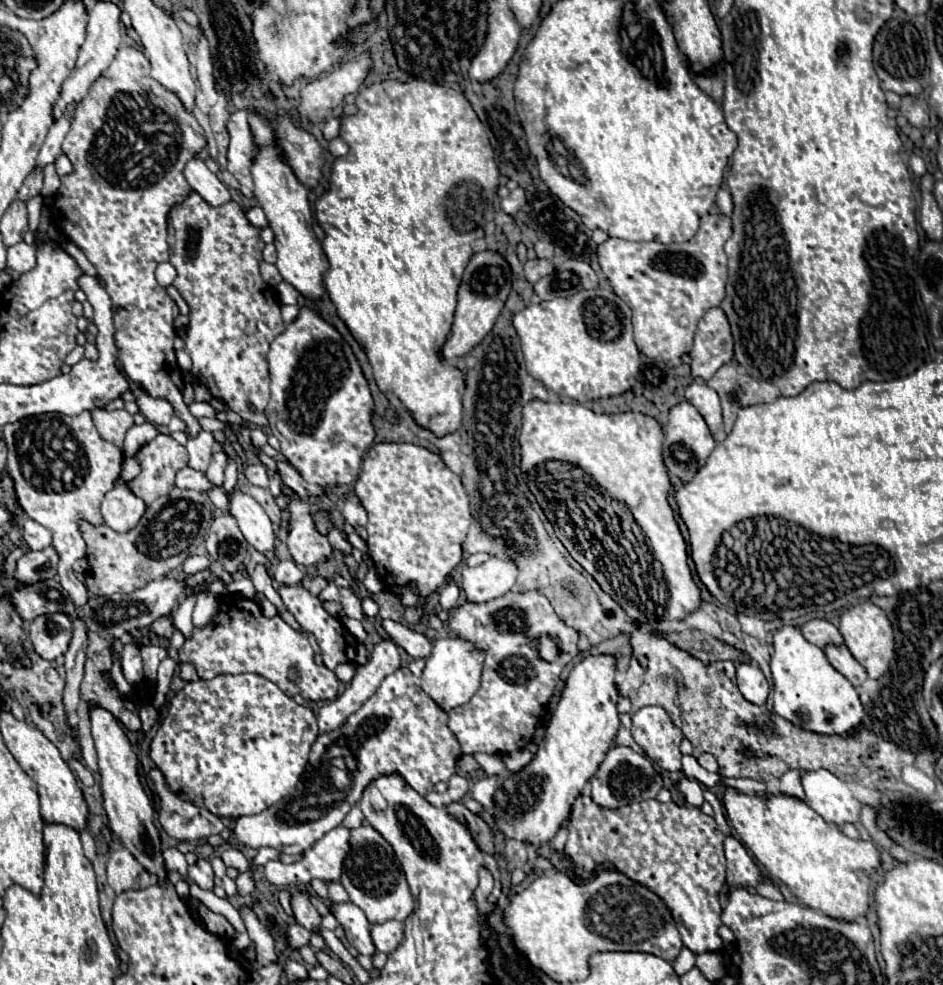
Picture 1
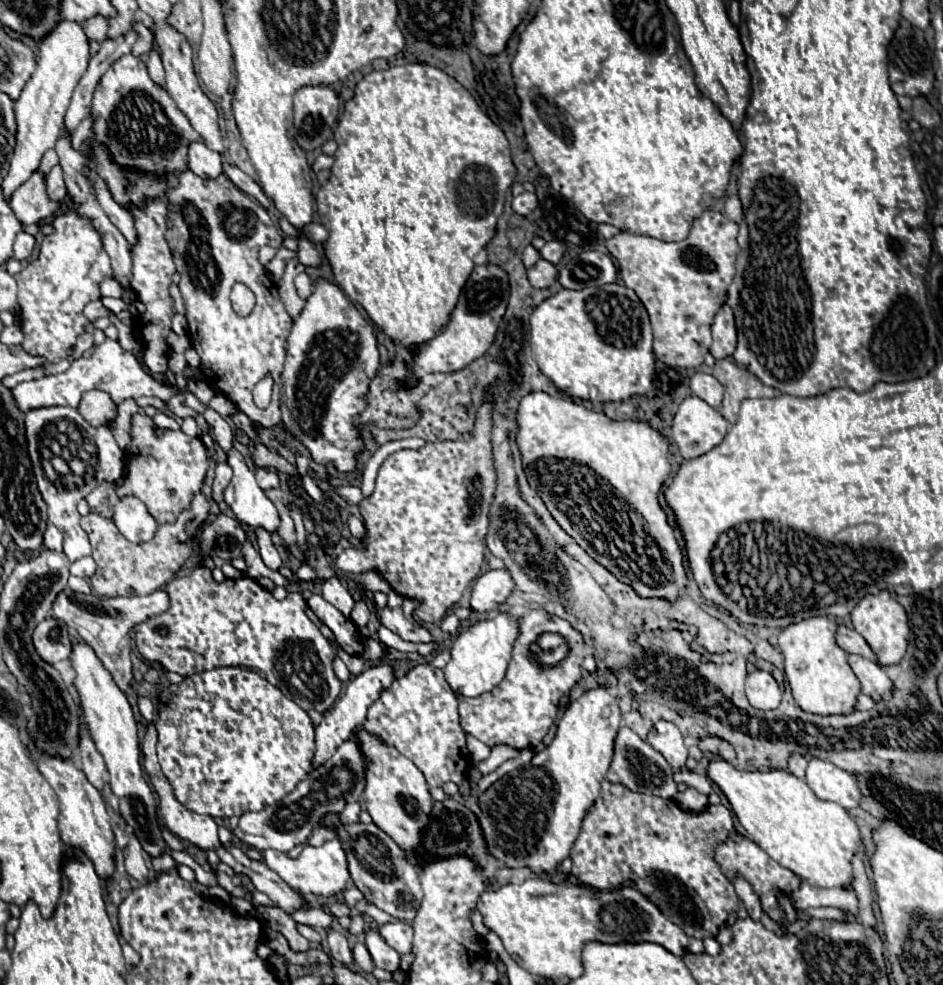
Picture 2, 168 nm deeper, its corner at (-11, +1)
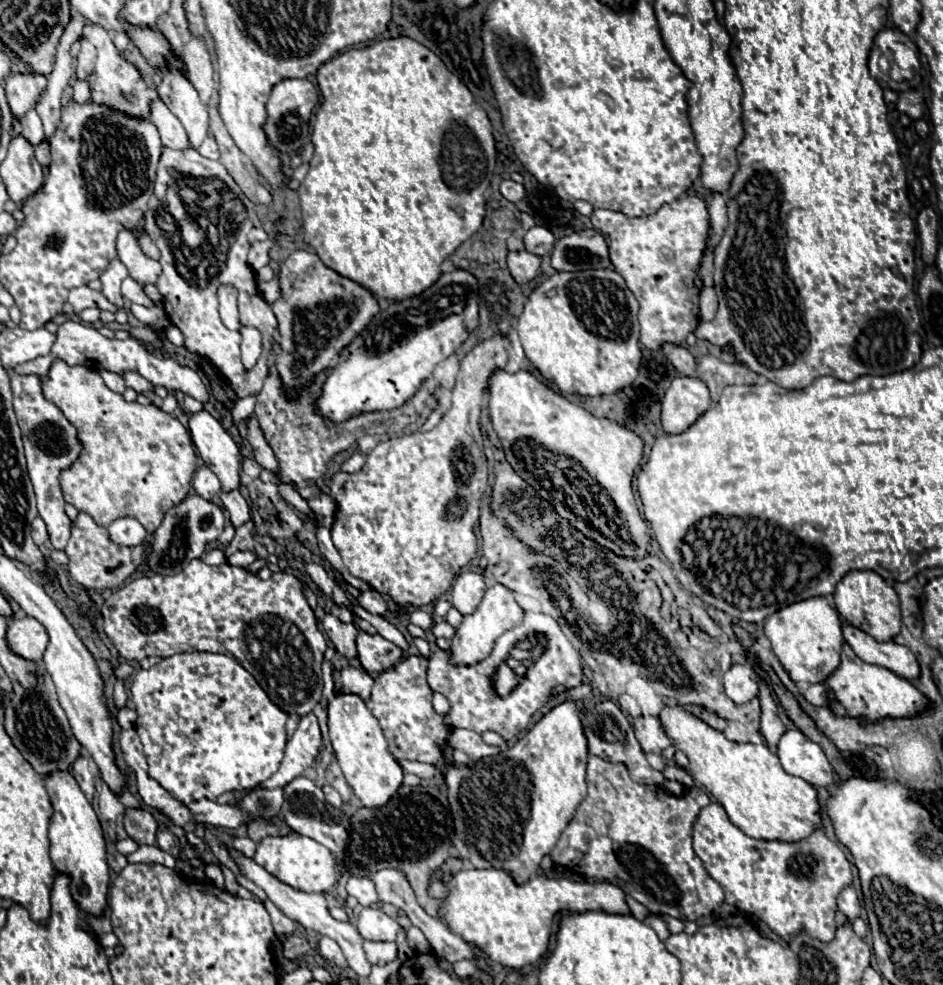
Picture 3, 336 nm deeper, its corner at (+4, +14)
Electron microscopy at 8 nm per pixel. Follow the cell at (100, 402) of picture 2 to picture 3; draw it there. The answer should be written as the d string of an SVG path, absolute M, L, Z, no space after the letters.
M54 361L48 377L40 379L44 397L48 397L80 433L82 453L74 465L60 473L66 503L88 513L104 527L120 517L136 517L148 535L152 535L162 523L164 513L190 493L198 457L188 429L152 403L128 403L120 393L104 385L100 373L84 369L84 365Z

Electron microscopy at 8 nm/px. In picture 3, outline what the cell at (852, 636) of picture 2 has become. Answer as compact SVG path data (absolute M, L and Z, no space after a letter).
M844 625L842 631L844 631L846 643L862 661L886 667L908 681L914 681L916 677L920 677L920 665L916 661L916 655L908 647L898 645L894 641L878 643L874 637L870 637L868 633L852 625Z

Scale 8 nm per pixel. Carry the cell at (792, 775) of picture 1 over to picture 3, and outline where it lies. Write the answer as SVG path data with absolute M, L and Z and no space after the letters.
M760 681L760 693L758 693L758 699L760 699L760 731L768 743L768 747L776 747L782 733L786 731L782 719L778 717L778 707L776 707L776 701L772 697L772 689L768 687L766 681Z

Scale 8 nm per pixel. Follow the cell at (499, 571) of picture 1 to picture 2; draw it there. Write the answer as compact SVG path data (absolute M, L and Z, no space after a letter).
M507 568L487 570L473 584L471 608L475 612L491 612L499 608L515 590L515 580Z

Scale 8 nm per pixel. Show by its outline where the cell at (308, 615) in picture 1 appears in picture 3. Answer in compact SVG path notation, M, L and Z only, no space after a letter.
M326 613L322 619L322 627L324 627L324 633L328 635L330 643L336 647L336 651L340 655L344 655L346 659L356 659L358 629L352 623L342 623L338 617Z

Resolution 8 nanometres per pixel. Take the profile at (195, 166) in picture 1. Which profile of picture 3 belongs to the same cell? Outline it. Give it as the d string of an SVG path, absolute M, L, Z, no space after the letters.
M156 99L152 101L152 109L150 109L150 121L156 125L160 139L166 147L170 149L186 149L190 147L188 143L188 135L182 127L182 123L178 121L178 117L164 105L164 101Z

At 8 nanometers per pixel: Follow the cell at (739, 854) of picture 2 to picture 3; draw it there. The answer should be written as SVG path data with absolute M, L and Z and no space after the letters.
M710 803L708 807L704 807L696 817L692 829L694 853L702 859L708 875L724 889L726 903L758 917L784 941L790 941L800 931L808 933L810 937L816 937L818 941L832 941L836 933L836 897L840 895L840 889L846 889L852 883L852 865L848 863L842 849L834 841L830 841L822 829L814 829L812 835L804 841L784 843L752 839L742 833L734 823L730 823L720 803Z

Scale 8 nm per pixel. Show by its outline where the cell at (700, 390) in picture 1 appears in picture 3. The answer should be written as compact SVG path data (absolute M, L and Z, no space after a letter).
M662 345L660 353L678 369L680 375L694 375L696 361L686 347L682 347L682 345Z

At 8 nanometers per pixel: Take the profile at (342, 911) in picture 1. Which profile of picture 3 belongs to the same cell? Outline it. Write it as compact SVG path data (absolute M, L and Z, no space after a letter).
M364 941L364 951L372 965L386 965L396 959L396 943Z

